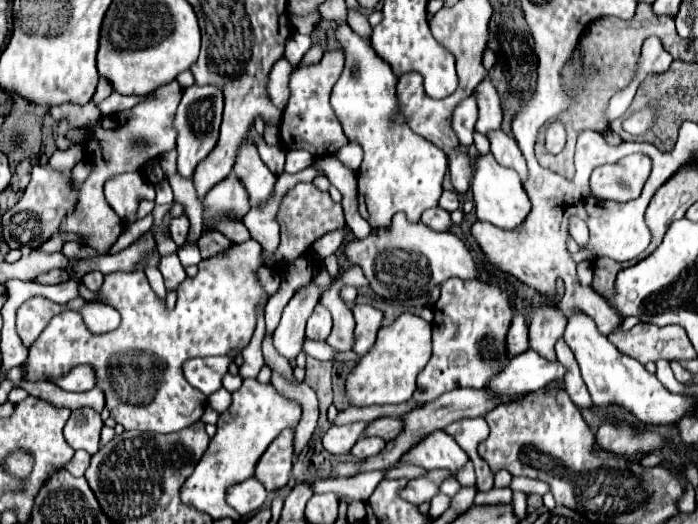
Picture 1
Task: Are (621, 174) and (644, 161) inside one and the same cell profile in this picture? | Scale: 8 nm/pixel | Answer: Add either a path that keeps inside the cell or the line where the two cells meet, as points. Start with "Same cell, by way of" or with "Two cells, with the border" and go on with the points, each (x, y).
Same cell, by way of (636, 167)

